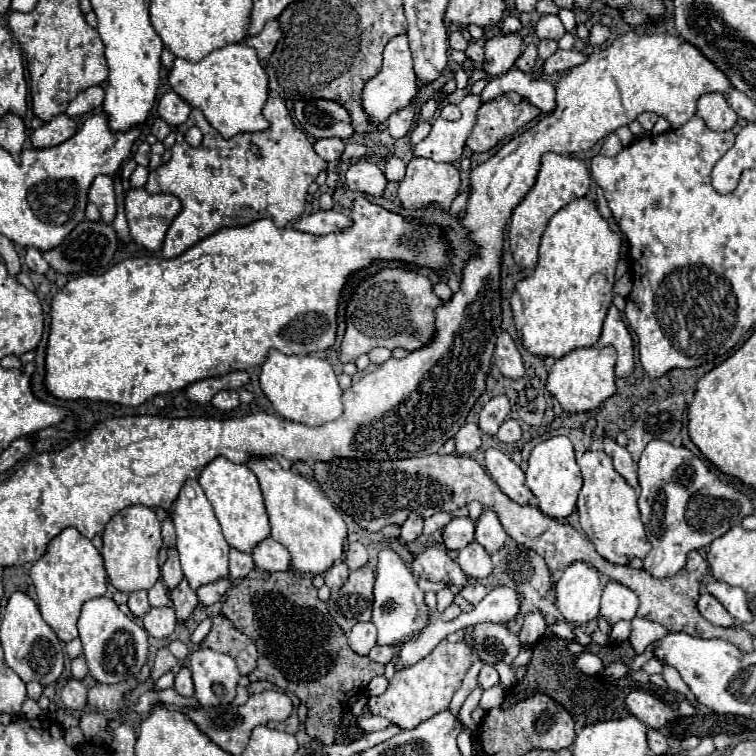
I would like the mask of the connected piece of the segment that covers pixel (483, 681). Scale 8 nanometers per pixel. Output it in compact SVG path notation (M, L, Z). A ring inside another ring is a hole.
M485 664L485 666L481 668L481 672L479 672L479 686L491 688L491 686L497 686L497 684L499 684L499 674L497 674L497 670L495 670L493 666Z

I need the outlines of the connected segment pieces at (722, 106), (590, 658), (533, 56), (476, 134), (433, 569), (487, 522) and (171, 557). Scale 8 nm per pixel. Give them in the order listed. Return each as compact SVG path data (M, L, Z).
M719 92L703 94L697 100L697 116L703 118L711 130L731 130L737 122L737 114Z
M589 652L583 656L575 656L575 668L579 668L583 674L589 674L589 676L603 674L603 662L599 660L599 656Z
M529 44L523 50L523 54L519 56L519 60L515 62L515 68L521 70L521 72L531 72L533 66L535 66L535 62L537 62L537 46L535 44Z
M497 96L489 102L483 102L477 112L477 122L467 138L465 146L471 152L487 152L495 144L513 136L519 128L529 124L541 114L539 108L531 106L527 100L521 104L511 104L507 96Z
M427 548L411 562L413 574L427 578L431 582L453 584L455 588L465 588L469 578L463 574L459 564L441 548Z
M483 512L481 518L477 520L475 540L477 540L487 552L497 552L497 550L501 550L505 538L507 538L507 534L505 534L501 522L497 520L497 514L495 514L495 512Z
M167 550L167 562L161 568L161 582L173 590L183 580L183 572L179 566L179 554L175 550Z

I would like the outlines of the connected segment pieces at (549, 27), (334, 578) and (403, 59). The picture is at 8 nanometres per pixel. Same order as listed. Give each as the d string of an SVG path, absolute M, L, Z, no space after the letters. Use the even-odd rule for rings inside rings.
M541 16L541 20L535 26L535 34L539 40L545 40L545 38L561 40L561 36L565 34L565 28L563 28L559 16Z
M337 560L337 562L325 572L325 586L327 586L329 590L341 588L341 586L345 584L345 580L347 580L347 574L349 574L347 564L345 564L343 560Z
M399 34L399 36L395 36L387 42L387 46L383 50L383 68L379 70L379 74L373 80L369 80L369 84L365 84L363 108L371 116L373 122L381 124L389 118L391 112L395 112L397 108L403 108L405 104L409 104L415 98L415 94L417 94L415 72L413 72L413 60L411 60L407 36Z

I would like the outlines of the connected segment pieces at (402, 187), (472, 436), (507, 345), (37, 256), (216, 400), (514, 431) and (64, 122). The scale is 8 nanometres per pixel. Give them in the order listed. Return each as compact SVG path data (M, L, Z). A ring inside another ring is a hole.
M413 158L407 164L407 174L399 184L399 200L401 200L401 206L407 208L407 210L427 208L429 204L437 204L443 210L449 210L451 202L459 194L459 186L461 186L459 170L453 164L437 164L433 160Z
M465 424L457 434L455 434L455 448L457 454L473 454L481 446L481 428L477 424Z
M501 332L497 336L497 346L495 346L495 356L493 364L501 370L503 376L507 378L521 378L525 374L521 354L513 342L513 338L507 332Z
M27 248L25 264L27 264L29 270L33 270L37 274L45 274L49 270L49 264L43 260L43 256L41 256L41 252L37 248Z
M221 390L221 392L217 392L217 394L213 396L211 404L213 404L215 408L219 408L219 410L229 412L229 410L233 410L233 408L239 406L239 396L237 396L235 390Z
M513 418L505 420L501 424L499 432L497 432L497 440L503 442L503 444L507 444L507 442L519 442L521 440L521 426L519 426L519 422L513 420Z
M59 114L31 134L31 144L33 144L33 148L59 146L65 140L69 140L75 132L77 132L77 124L73 122L73 118Z

